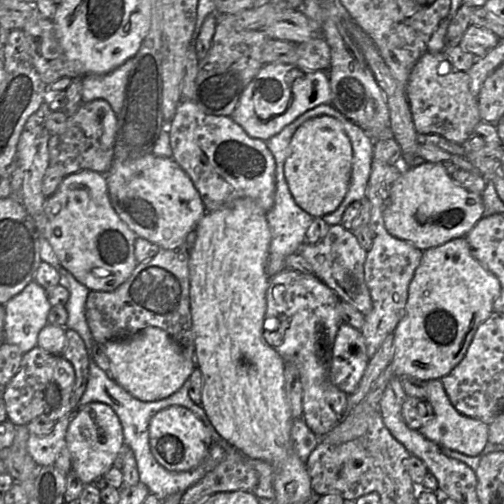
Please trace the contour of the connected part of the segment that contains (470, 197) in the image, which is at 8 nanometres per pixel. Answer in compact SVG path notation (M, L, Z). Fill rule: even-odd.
M424 162L404 169L392 184L383 219L389 234L423 251L465 237L482 218L483 211L482 195L454 182L442 162Z

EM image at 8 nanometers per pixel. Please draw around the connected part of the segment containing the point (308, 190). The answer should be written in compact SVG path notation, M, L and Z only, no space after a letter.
M321 115L302 123L291 139L284 164L285 178L297 205L313 218L335 211L349 188L352 162L350 139L337 119Z

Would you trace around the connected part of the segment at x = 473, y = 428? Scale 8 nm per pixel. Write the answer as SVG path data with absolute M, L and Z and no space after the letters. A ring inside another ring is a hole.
M440 379L427 381L426 402L430 408L430 417L421 427L420 432L441 448L449 448L468 456L479 455L487 443L489 428L483 421L463 415L451 403Z

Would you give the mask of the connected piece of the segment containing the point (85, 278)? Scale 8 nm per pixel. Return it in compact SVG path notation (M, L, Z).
M80 170L66 176L56 192L47 198L45 215L44 237L52 247L61 266L90 291L114 291L131 276L137 266L134 255L137 236L112 207L105 175L91 170Z

